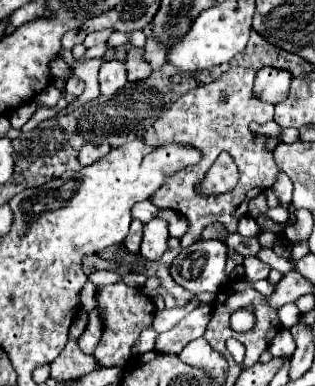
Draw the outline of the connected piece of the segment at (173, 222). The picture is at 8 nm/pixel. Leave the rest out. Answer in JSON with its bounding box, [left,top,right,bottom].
[156,211,188,239]

